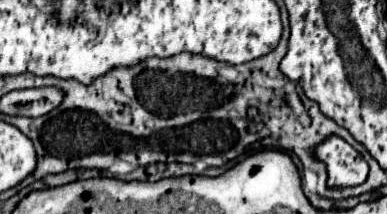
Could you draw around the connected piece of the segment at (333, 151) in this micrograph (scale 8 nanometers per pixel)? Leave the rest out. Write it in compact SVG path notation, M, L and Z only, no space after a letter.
M330 135L324 143L318 143L314 155L326 165L328 187L332 189L362 185L368 177L368 163L364 157L338 135Z

